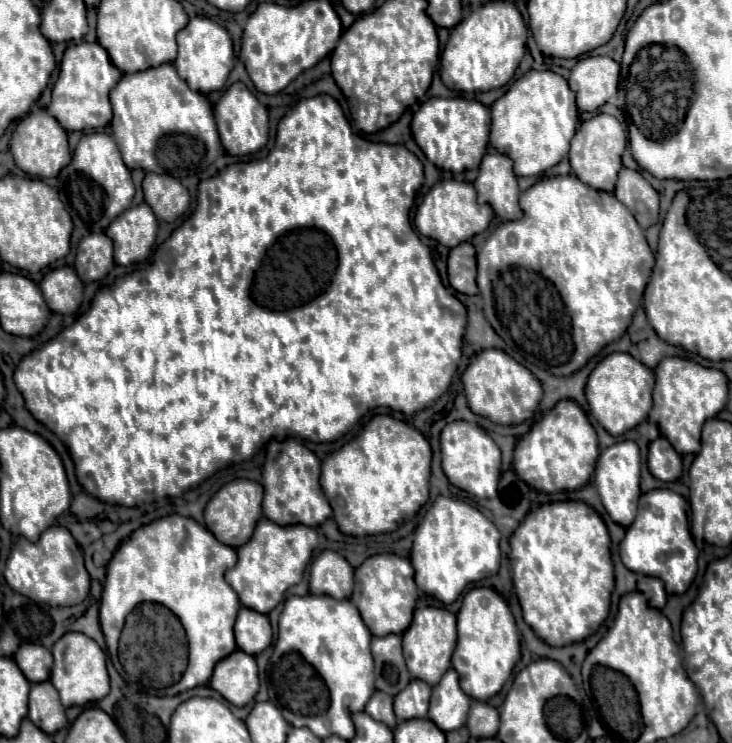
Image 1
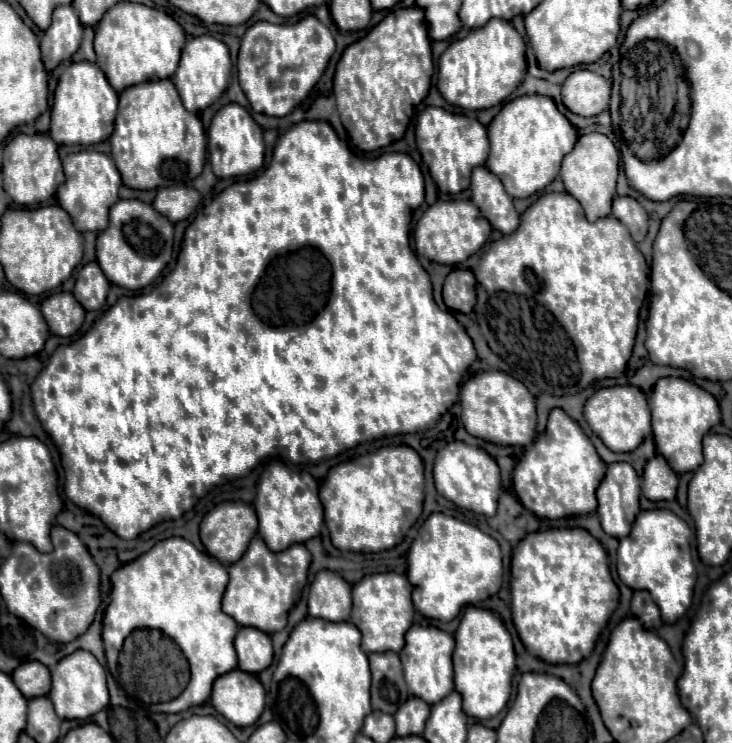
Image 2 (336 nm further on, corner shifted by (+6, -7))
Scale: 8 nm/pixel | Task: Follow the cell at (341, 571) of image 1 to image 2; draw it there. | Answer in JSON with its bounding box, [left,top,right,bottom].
[308,570,352,620]

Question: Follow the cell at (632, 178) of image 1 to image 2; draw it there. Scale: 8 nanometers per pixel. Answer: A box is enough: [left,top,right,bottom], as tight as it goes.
[612,196,648,244]

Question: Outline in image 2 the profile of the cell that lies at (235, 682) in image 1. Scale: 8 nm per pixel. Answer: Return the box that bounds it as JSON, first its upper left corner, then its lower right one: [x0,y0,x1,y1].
[212,670,266,726]

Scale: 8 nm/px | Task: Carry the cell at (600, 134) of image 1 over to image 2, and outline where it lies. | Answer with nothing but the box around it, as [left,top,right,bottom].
[560,132,618,222]

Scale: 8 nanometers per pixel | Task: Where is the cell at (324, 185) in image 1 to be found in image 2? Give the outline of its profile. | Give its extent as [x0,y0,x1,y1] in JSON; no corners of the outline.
[32,122,476,540]

